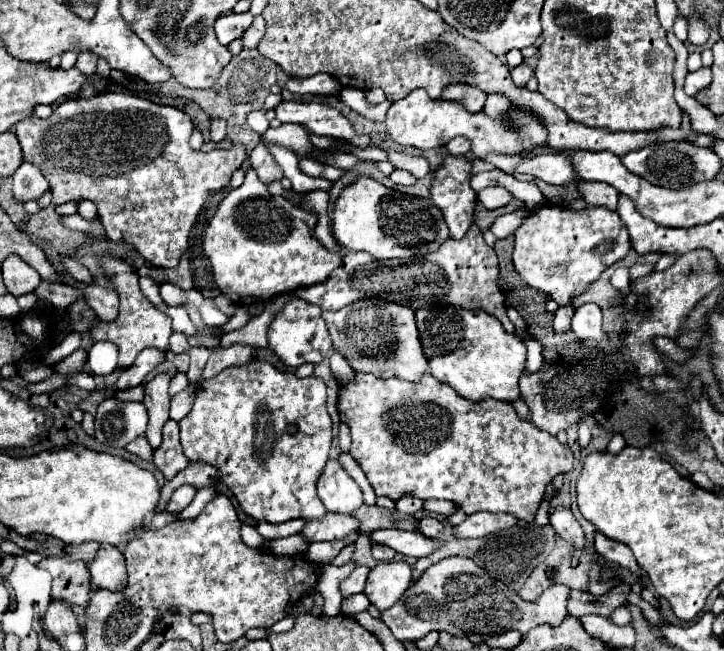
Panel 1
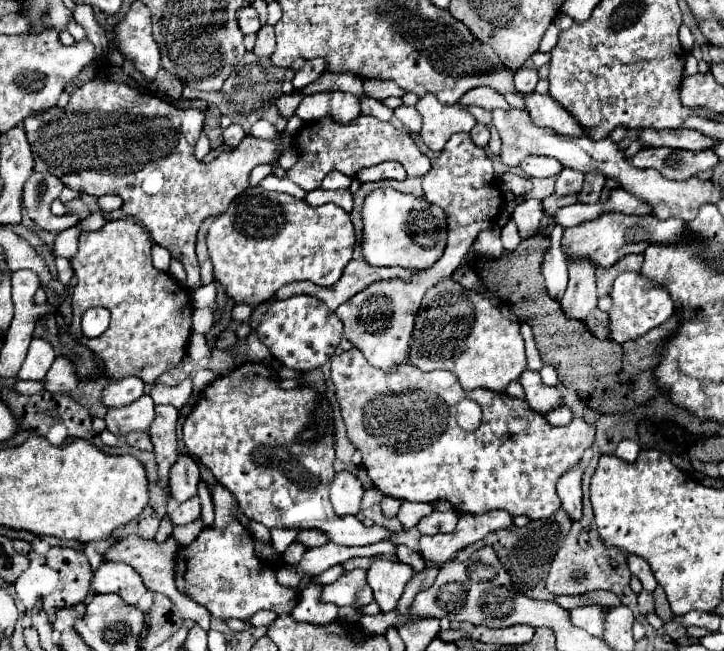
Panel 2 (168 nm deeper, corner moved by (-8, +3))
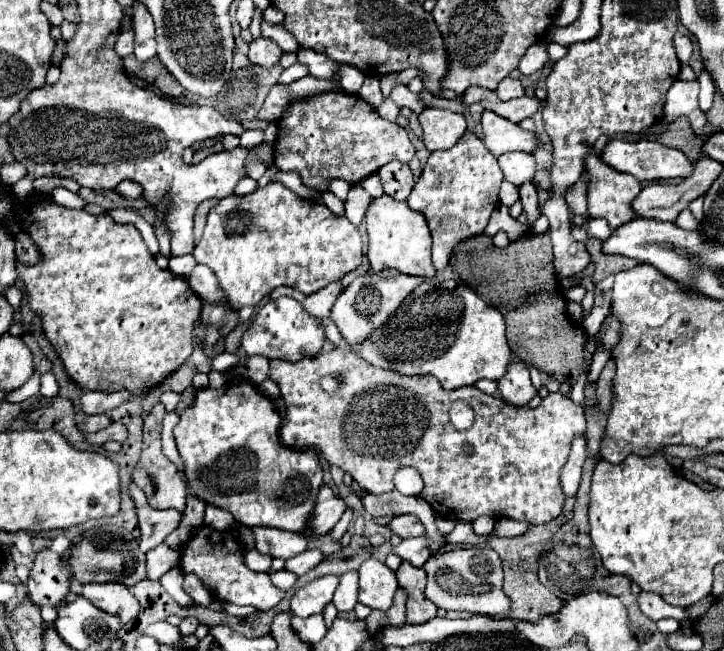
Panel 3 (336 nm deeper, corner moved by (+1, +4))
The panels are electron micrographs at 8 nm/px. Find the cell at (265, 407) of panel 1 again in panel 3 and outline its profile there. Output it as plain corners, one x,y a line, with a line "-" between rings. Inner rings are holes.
234,378
220,390
200,390
194,404
184,410
180,422
174,428
178,452
184,460
184,478
188,484
188,492
206,504
228,510
236,518
236,522
248,528
270,526
278,530
300,532
308,522
308,514
314,506
318,488
322,486
322,468
314,450
296,450
284,446
280,442
278,430
278,412
272,408
272,402
262,396
258,388
248,380

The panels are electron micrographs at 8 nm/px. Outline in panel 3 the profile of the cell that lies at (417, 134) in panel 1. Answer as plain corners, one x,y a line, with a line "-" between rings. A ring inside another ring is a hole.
428,108
418,116
418,120
424,130
424,144
430,152
452,148
466,130
464,116
450,110

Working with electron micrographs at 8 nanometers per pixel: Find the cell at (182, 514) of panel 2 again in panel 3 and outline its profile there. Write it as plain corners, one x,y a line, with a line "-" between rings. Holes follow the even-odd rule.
130,482
130,496
134,500
138,528
142,532
140,550
148,552
164,542
164,538
178,526
182,514
176,510
154,510
152,506
148,506
144,492
134,482

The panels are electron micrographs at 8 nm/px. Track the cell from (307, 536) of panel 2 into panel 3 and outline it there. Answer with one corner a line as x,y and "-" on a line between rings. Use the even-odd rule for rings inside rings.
252,528
254,538
256,538
256,550
260,554
268,554
272,558
282,558
288,560
300,552
306,550
308,538
300,534
288,534
282,530
272,530
272,528

